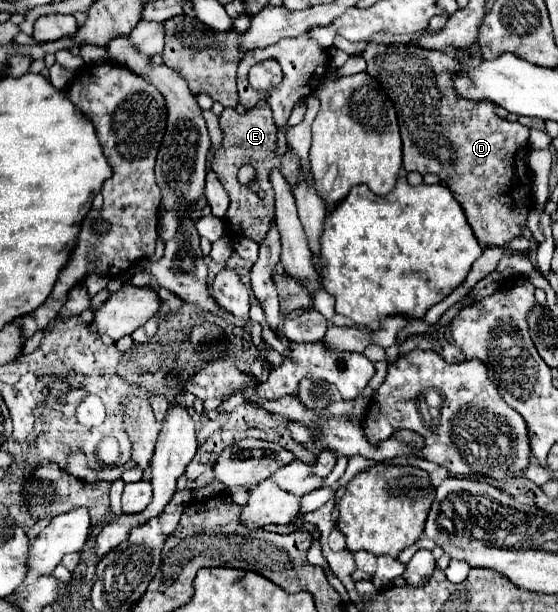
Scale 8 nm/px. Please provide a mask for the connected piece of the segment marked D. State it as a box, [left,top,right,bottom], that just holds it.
[362,41,532,247]

